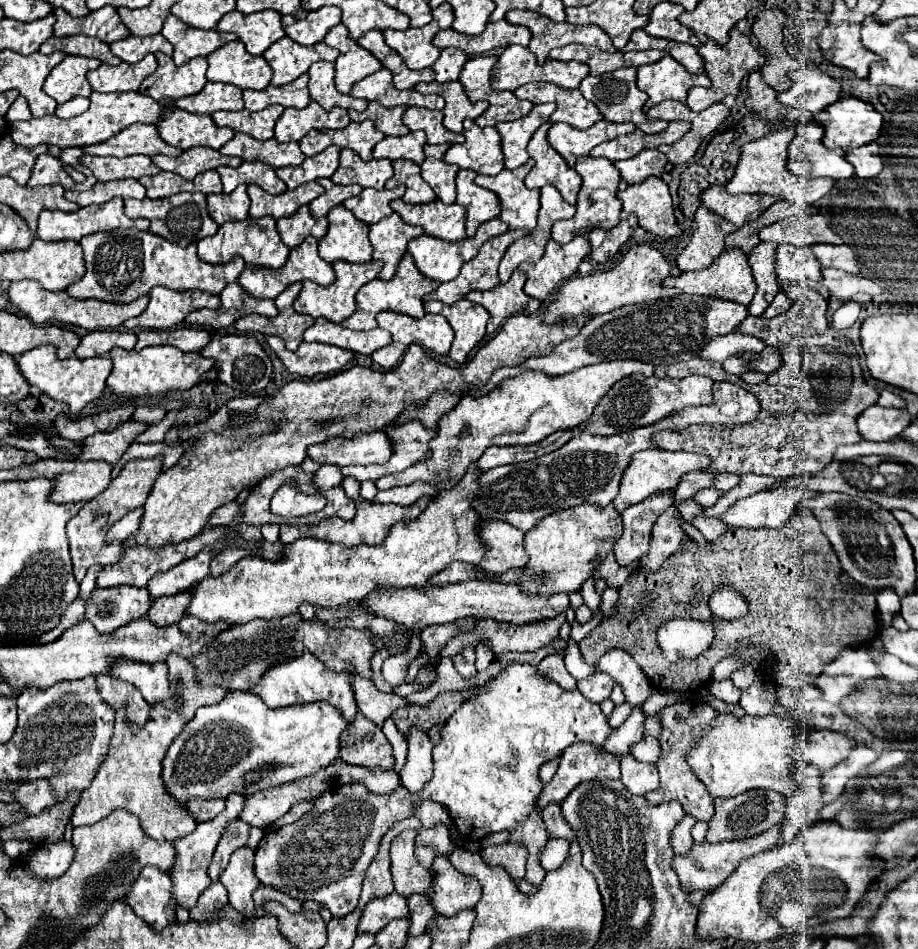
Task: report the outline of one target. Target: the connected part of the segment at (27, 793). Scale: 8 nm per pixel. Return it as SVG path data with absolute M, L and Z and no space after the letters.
M47 780L21 782L13 792L13 804L25 808L29 816L39 814L43 808L55 804L55 798L51 796L51 784Z

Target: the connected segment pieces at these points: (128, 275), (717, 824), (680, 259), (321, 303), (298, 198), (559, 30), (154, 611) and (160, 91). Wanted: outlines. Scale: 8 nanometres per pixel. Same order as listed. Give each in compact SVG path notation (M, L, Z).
M117 228L109 232L95 232L85 236L81 242L87 272L85 276L67 288L67 294L73 298L99 298L99 296L121 296L121 298L101 298L115 300L117 304L129 304L135 298L149 294L153 286L167 286L173 290L191 290L201 288L215 296L221 290L235 282L245 268L245 262L237 256L227 264L209 264L199 260L195 244L181 248L161 236L143 230L127 230Z
M749 790L733 798L717 798L715 800L715 816L709 822L709 830L705 834L707 842L723 842L723 840L741 840L757 836L773 826L779 826L785 812L785 798L773 790Z
M699 208L695 214L695 232L687 248L677 256L677 268L683 272L687 270L701 270L707 264L717 260L717 256L725 248L725 236L735 232L737 226L725 222L725 218L707 212L707 208Z
M369 260L365 264L349 264L349 262L335 262L333 270L337 274L337 280L331 286L319 286L315 282L305 280L303 282L303 290L295 300L295 310L299 314L307 314L311 318L327 318L331 322L343 322L347 316L351 316L355 312L355 294L357 290L371 282L373 278L377 278L379 270L383 268L381 260Z
M317 182L301 184L299 188L287 190L279 196L267 194L259 186L251 184L251 186L247 186L247 194L251 198L249 218L263 218L263 216L273 216L277 220L287 218L287 216L295 214L301 206L305 206L311 200L315 200L317 196L321 196L321 192L323 192L323 186L319 186Z
M511 10L507 12L507 22L511 24L521 24L531 30L531 42L529 50L535 54L537 62L543 64L549 56L549 50L565 46L565 44L585 44L591 46L595 44L597 48L605 52L615 52L615 46L611 44L611 38L597 26L575 26L569 22L553 22L547 16L541 16L533 10Z
M177 592L173 596L161 596L153 602L151 610L147 612L147 618L157 626L169 626L177 624L185 616L185 608L189 606L189 592Z
M157 52L155 58L159 66L151 76L147 76L141 82L139 88L141 94L151 96L153 100L161 100L161 98L177 100L183 96L199 94L207 84L205 58L193 58L183 66L173 66L173 60L161 52Z

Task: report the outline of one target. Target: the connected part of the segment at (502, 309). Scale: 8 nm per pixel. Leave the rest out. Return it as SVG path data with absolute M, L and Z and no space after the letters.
M515 270L509 282L499 284L493 290L467 294L467 300L481 304L489 312L491 316L487 324L489 334L495 334L503 326L503 322L515 314L527 314L527 312L533 314L539 310L541 302L527 296L523 292L523 284L525 284L525 274L521 270Z

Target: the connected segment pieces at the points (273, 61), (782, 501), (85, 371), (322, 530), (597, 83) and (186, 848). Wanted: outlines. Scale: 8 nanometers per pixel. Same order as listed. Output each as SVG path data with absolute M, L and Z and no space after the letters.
M287 36L277 40L273 46L269 46L267 52L263 52L263 58L273 70L273 78L271 78L273 86L289 84L291 80L305 74L313 62L317 60L335 62L337 56L339 52L323 42L317 42L313 46L301 46Z
M777 488L757 492L753 496L741 498L725 514L721 514L719 520L729 526L781 528L797 510L797 502L807 496L813 496L813 492L801 488Z
M45 344L45 346L37 346L25 354L21 354L17 358L17 368L21 370L23 378L31 384L37 386L45 396L57 400L57 402L65 402L69 406L69 410L73 414L81 412L85 404L97 400L103 390L105 390L105 380L111 372L111 360L109 358L87 358L87 360L79 360L79 358L67 358L67 360L59 360L53 346Z
M351 476L343 480L341 486L349 486L349 490L355 490L355 500L357 500L357 514L351 522L345 522L341 518L329 518L329 520L323 520L319 526L307 526L307 528L297 528L297 526L287 526L283 524L281 526L281 542L283 544L291 544L295 542L297 538L317 538L317 540L325 540L325 542L335 542L335 544L343 544L343 546L359 546L359 544L369 544L369 546L379 546L383 544L385 536L389 534L389 528L401 520L407 520L407 518L417 518L433 500L431 496L423 496L421 500L417 500L415 504L411 506L393 506L393 504L369 504L365 500L361 500L361 496L357 494L359 490L359 482L353 480Z
M621 68L621 70L615 70L615 72L601 74L601 76L591 76L589 74L589 76L585 76L581 80L579 90L589 102L593 102L597 106L597 110L609 122L633 122L639 130L643 130L645 134L649 135L663 132L669 124L667 120L649 120L649 116L643 114L643 106L647 102L647 96L645 96L645 92L641 92L637 88L637 72L635 72L635 68Z
M227 796L227 806L225 806L225 810L223 810L217 818L213 818L213 820L209 820L209 822L197 824L197 828L195 828L193 834L189 834L189 836L185 836L185 838L177 838L177 840L173 842L173 844L175 844L175 864L173 864L173 868L169 870L169 876L171 876L171 880L173 880L173 890L171 890L171 894L173 894L175 902L177 902L181 908L191 910L191 908L197 904L197 898L201 896L201 892L213 884L211 878L207 876L207 868L209 868L209 864L211 864L211 856L213 856L215 846L217 846L217 842L219 842L219 838L221 838L221 834L223 834L223 830L225 830L225 826L227 826L227 818L229 818L229 820L239 818L241 810L243 810L243 796Z

